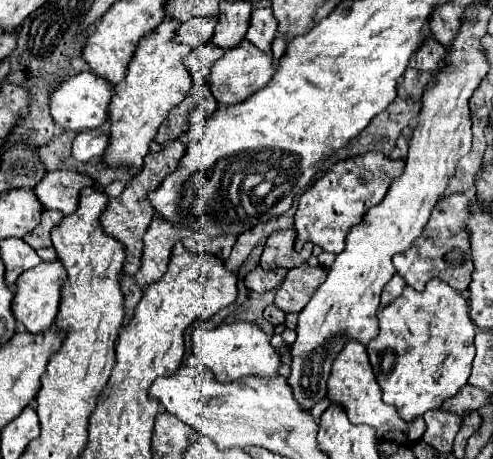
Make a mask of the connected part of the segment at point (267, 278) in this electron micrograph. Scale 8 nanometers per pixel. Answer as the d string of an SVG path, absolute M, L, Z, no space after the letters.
M255 268L245 276L245 286L253 292L267 292L273 290L277 284L281 284L281 280L285 278L287 270L285 268L277 268L277 270L263 270L263 268Z

